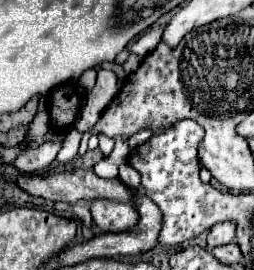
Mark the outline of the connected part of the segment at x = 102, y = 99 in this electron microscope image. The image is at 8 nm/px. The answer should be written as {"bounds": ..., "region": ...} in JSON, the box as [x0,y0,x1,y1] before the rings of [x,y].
{"bounds":[76,70,118,132],"region":[[[98,70],[98,80],[96,86],[88,92],[86,102],[82,106],[80,118],[76,120],[76,128],[80,132],[88,132],[96,120],[102,116],[102,112],[106,110],[106,106],[110,104],[110,100],[116,96],[118,92],[118,78],[112,70]]]}

